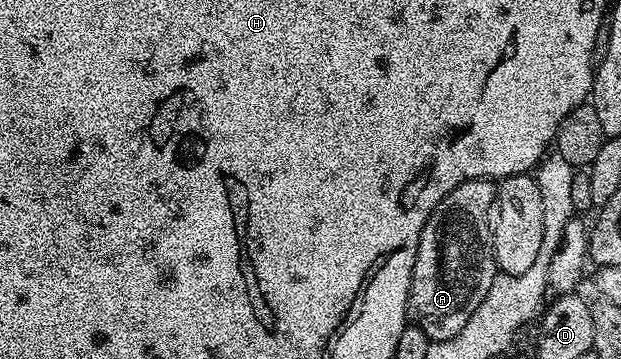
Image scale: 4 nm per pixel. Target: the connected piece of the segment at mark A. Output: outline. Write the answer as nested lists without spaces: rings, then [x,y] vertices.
[[[489,178],[461,183],[437,204],[421,232],[407,312],[410,321],[421,327],[432,342],[444,342],[457,336],[457,332],[469,324],[469,316],[477,312],[477,304],[485,300],[489,284],[493,284],[497,267],[491,244],[493,222],[489,214],[487,218],[487,209],[492,209],[496,193],[496,183]]]

